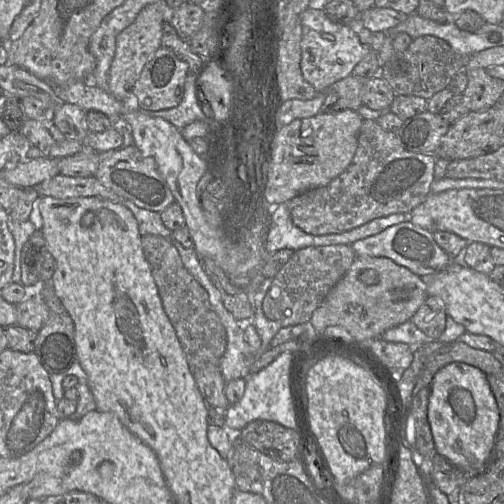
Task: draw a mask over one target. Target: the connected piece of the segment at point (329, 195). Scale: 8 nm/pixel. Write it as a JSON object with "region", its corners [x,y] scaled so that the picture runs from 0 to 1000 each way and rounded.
{"region":[[[720,236],[708,296],[698,321],[673,349],[641,371],[607,377],[571,401],[581,442],[617,466],[673,464],[712,450],[740,435],[782,423],[813,425],[855,381],[865,310],[808,298],[788,262],[766,260],[746,238]]]}

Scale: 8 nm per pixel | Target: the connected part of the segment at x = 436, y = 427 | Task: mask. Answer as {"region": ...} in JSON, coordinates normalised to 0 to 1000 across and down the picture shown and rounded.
{"region":[[[917,718],[883,724],[853,762],[847,823],[867,897],[931,940],[956,937],[976,909],[992,829],[966,744]]]}

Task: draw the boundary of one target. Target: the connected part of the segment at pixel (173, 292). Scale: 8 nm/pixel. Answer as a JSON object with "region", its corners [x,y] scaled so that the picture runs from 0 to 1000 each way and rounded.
{"region":[[[292,464],[280,470],[280,486],[312,567],[321,607],[347,653],[381,742],[385,732],[397,728],[435,726],[448,694],[450,665],[415,599],[409,575],[365,530],[355,502],[337,474]]]}

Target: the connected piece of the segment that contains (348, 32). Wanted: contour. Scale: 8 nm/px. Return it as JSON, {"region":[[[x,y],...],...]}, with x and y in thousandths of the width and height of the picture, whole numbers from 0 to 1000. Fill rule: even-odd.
{"region":[[[639,4],[617,8],[607,18],[599,28],[597,56],[597,145],[605,161],[633,185],[645,183],[661,165],[696,149],[730,99],[702,60],[651,36]]]}

